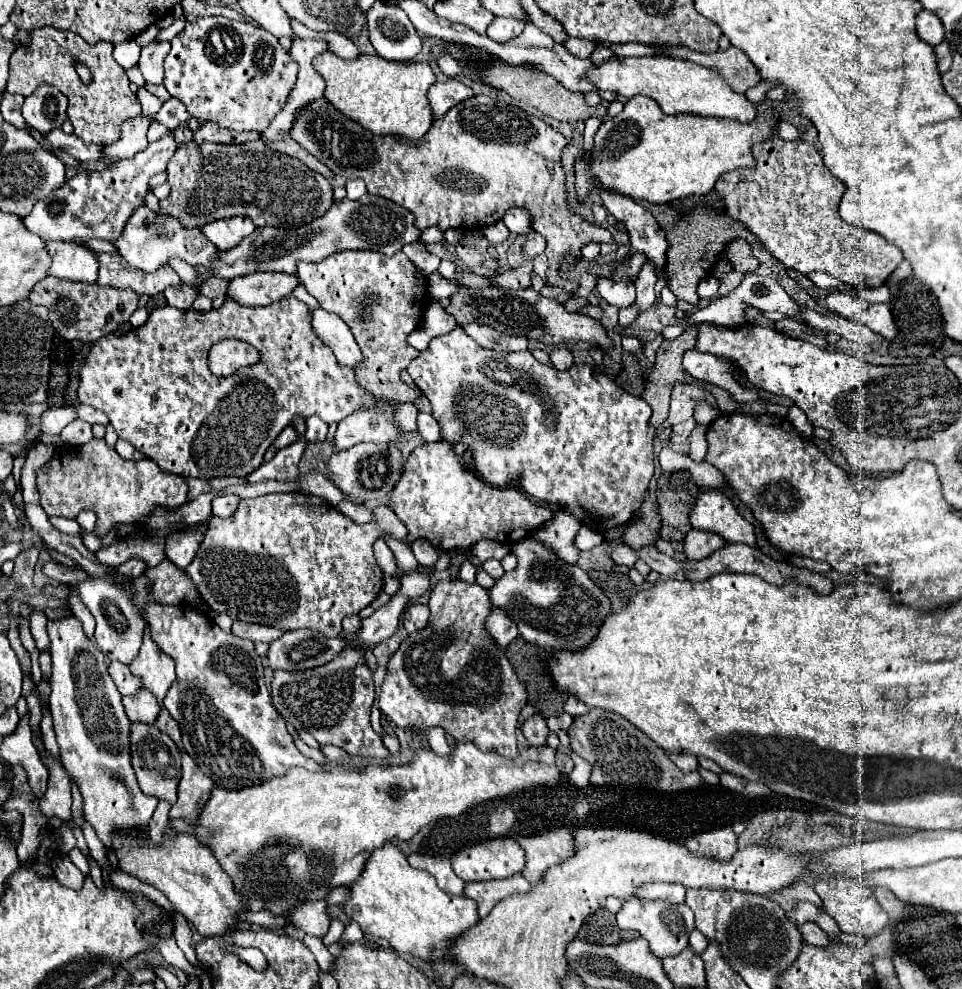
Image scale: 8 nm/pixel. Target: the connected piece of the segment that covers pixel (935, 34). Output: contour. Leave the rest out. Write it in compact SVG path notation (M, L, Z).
M922 10L916 16L916 32L930 46L936 46L944 40L944 28L940 24L940 18L928 10Z

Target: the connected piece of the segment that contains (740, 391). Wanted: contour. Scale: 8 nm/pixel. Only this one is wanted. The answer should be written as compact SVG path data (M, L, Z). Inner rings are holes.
M688 350L684 354L684 368L696 380L724 388L732 396L732 400L738 404L750 404L750 402L760 400L756 388L746 388L738 384L732 376L730 364L714 354L702 354L696 350Z

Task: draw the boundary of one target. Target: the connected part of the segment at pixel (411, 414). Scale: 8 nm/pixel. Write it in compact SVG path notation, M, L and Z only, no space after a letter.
M394 404L392 424L402 432L416 432L416 416L418 410L412 404Z

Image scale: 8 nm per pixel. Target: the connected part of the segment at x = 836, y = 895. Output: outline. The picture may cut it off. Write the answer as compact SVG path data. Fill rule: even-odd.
M836 878L836 880L828 880L828 882L816 882L812 888L822 898L824 910L836 920L838 928L846 934L858 934L862 938L874 938L888 924L888 914L884 912L884 908L876 900L874 892L856 880Z

